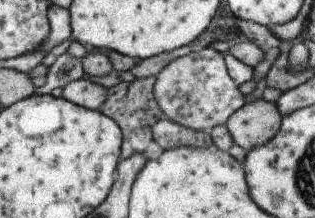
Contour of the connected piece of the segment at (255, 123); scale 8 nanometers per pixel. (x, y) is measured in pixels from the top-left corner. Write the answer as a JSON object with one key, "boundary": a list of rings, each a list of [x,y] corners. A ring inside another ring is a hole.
{"boundary":[[[256,98],[245,102],[225,122],[233,144],[244,150],[263,145],[279,129],[281,114],[272,101]]]}

